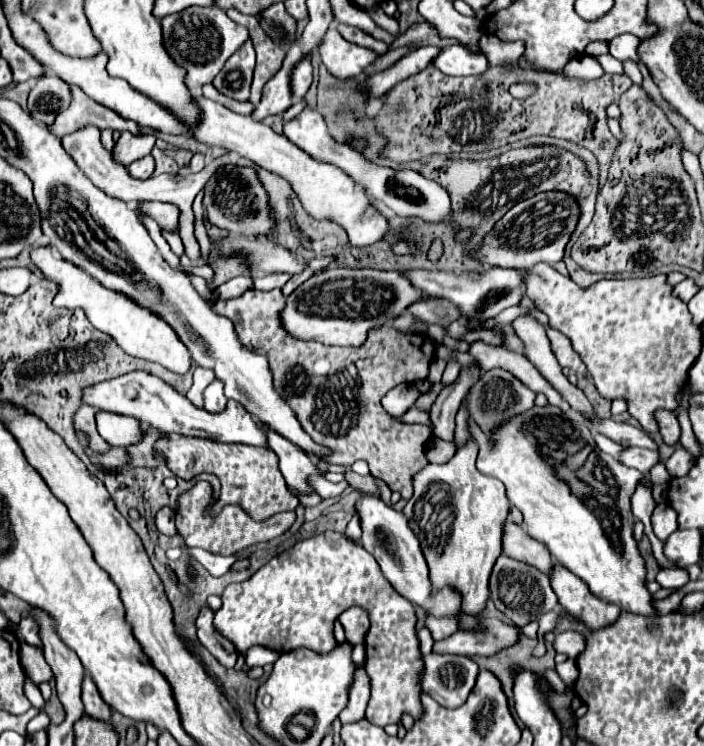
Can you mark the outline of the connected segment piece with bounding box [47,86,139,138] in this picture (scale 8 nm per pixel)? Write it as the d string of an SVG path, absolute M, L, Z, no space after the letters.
M73 88L73 102L71 106L59 114L59 118L55 118L55 122L51 126L47 126L51 130L51 134L63 138L75 130L81 130L83 126L97 126L99 130L111 128L111 130L129 130L133 134L139 132L137 124L131 120L123 120L119 118L115 112L107 110L107 106L95 102L93 98L89 98L87 94L83 94L83 90Z

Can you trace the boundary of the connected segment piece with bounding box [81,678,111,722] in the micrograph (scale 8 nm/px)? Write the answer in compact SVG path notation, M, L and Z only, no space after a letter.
M83 678L83 704L85 704L85 712L95 718L95 720L105 720L109 722L111 720L111 710L109 706L101 700L99 692L97 692L97 686L93 684L91 678Z

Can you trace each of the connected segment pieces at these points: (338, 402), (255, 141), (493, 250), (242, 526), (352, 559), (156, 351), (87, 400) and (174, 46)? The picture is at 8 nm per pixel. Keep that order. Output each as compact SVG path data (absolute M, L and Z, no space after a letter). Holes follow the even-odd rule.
M275 288L269 292L247 290L231 300L215 300L213 308L233 322L239 342L243 342L247 350L267 356L275 390L279 390L283 400L295 410L303 430L319 442L319 446L331 450L331 458L325 458L327 464L349 466L355 460L365 460L373 476L399 492L403 500L409 500L413 496L411 476L427 464L423 448L431 438L431 428L391 418L381 406L381 398L401 382L413 384L427 378L429 364L435 358L433 340L427 334L407 332L405 336L383 324L371 330L367 342L357 348L301 342L287 336L279 326L283 304L285 296ZM425 350L429 350L429 356Z
M197 96L197 102L201 106L201 122L191 132L197 142L235 150L237 154L251 160L259 168L265 168L285 178L293 186L295 194L299 196L305 212L315 220L337 222L341 228L345 228L349 242L353 246L369 246L369 244L383 240L385 234L389 234L387 218L379 210L373 208L371 198L365 192L365 188L355 184L351 176L347 176L343 170L339 170L337 166L325 164L325 162L317 162L309 154L305 154L301 148L291 144L283 134L273 132L263 122L255 122L251 116L235 114L233 110L227 110L225 106L211 102L205 96ZM369 208L373 210L367 212Z
M557 190L535 194L527 200L521 200L495 224L495 228L487 234L481 250L475 252L475 258L487 266L513 270L525 270L537 262L555 264L565 254L565 246L579 222L579 214L579 202L575 202L575 198L569 194Z
M199 480L191 490L179 494L177 510L175 510L175 524L189 548L203 548L213 554L233 556L233 554L245 550L247 546L253 546L259 542L269 542L273 538L285 534L291 528L291 524L295 522L293 510L273 514L271 518L267 518L263 522L255 522L255 518L251 518L241 506L235 506L235 504L223 506L223 510L217 516L213 516L215 504L217 504L217 498L213 496L213 486L205 480Z
M333 530L301 540L297 542L297 546L273 556L249 580L239 584L229 584L221 600L223 600L223 606L219 612L215 612L213 624L227 640L235 644L235 648L241 654L245 654L251 646L265 646L279 654L301 646L329 652L337 644L333 638L333 622L337 620L337 616L351 606L364 608L371 616L371 630L365 642L367 644L365 670L371 678L371 700L369 700L365 718L371 724L383 728L387 724L399 724L403 714L409 714L413 720L419 720L423 716L421 674L425 670L425 664L423 664L423 654L421 654L419 638L415 630L415 624L417 624L415 608L401 594L393 592L391 584L379 576L379 566L375 558L367 550L363 550L359 542Z
M51 246L33 248L31 262L41 270L45 280L57 286L57 294L53 298L53 304L57 308L81 308L97 330L113 338L119 348L123 348L127 354L135 358L157 362L177 374L185 374L189 370L191 356L187 346L179 342L179 336L175 334L175 330L171 330L171 326L167 326L167 322L163 322L159 314L151 314L151 310L143 310L143 306L139 306L137 302L131 302L131 298L127 298L125 294L107 290L101 282L95 282L95 278L91 278L85 270L79 270L79 266L75 266L73 262L55 258Z
M131 372L119 378L111 378L107 382L97 382L95 386L87 386L81 390L81 402L101 410L133 416L139 422L153 426L165 434L183 434L183 436L195 436L195 438L209 438L217 442L241 442L251 446L267 446L265 434L255 424L255 420L247 414L247 410L239 406L239 402L227 400L227 406L223 412L211 414L205 408L197 408L187 396L175 392L169 384L165 384L163 380L147 372Z
M189 6L187 10L181 10L179 14L165 16L161 20L163 26L163 40L165 48L171 54L171 58L187 70L187 86L199 88L207 82L213 82L213 78L223 68L225 60L249 38L249 32L235 24L225 10L221 8L203 8L203 6Z

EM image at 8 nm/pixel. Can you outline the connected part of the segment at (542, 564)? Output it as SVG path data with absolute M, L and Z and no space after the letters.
M507 522L505 524L505 534L503 534L503 554L507 554L513 560L525 562L533 568L537 568L539 572L551 576L553 572L553 558L547 550L547 546L543 546L543 542L531 538L521 526Z

